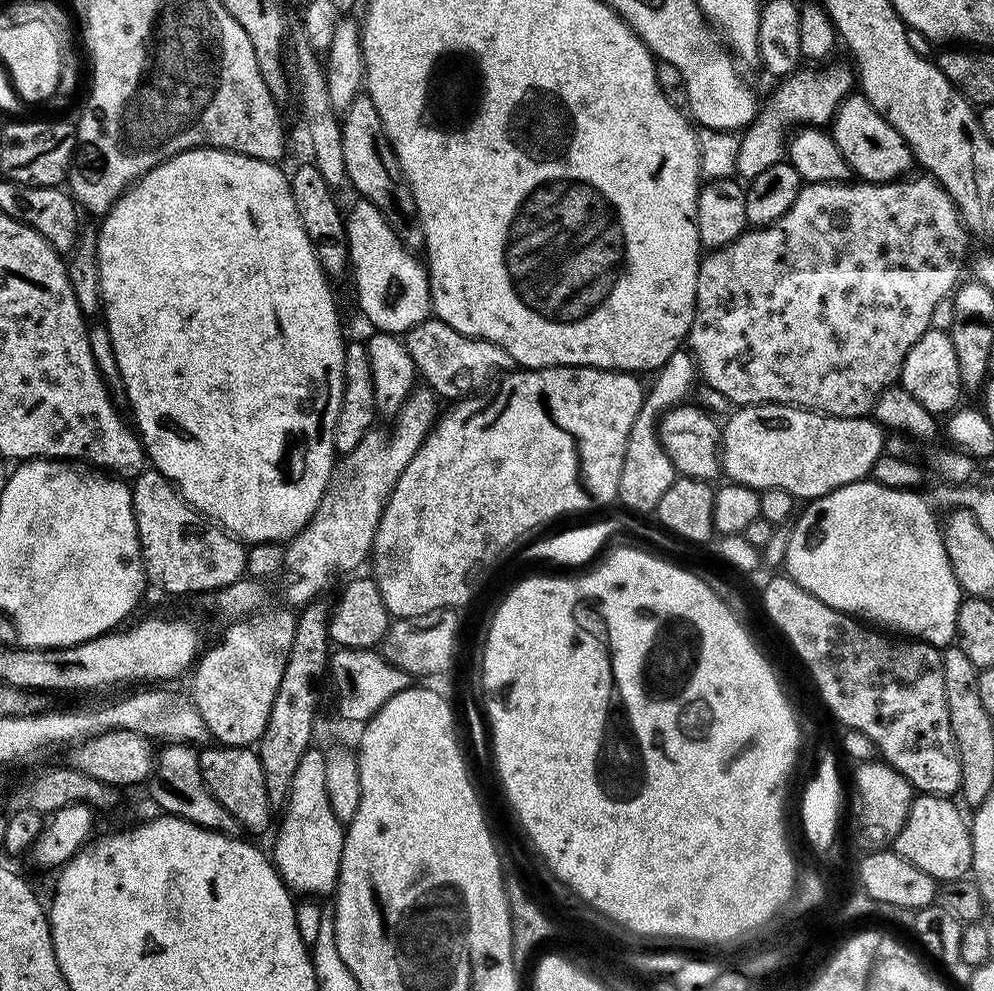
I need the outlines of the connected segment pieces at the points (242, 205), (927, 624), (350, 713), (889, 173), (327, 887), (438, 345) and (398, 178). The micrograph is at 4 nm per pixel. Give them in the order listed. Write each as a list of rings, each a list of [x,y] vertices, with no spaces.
[[[192,148],[189,152],[178,154],[166,162],[162,162],[157,168],[152,168],[145,176],[141,176],[127,192],[121,196],[108,215],[103,217],[101,228],[98,228],[96,237],[96,249],[98,250],[98,262],[100,263],[100,294],[102,297],[102,320],[110,330],[110,342],[114,342],[114,358],[118,358],[118,366],[115,371],[120,375],[124,383],[124,392],[128,395],[128,404],[132,407],[131,419],[140,437],[140,443],[144,446],[147,459],[151,467],[156,468],[167,480],[172,481],[177,492],[183,496],[187,504],[191,504],[197,512],[208,517],[209,520],[220,525],[226,532],[232,533],[237,540],[247,542],[249,545],[261,544],[262,542],[287,542],[301,532],[308,525],[309,518],[318,510],[318,502],[322,502],[322,494],[332,477],[334,461],[338,453],[334,446],[334,426],[338,422],[338,410],[342,398],[342,386],[344,385],[344,350],[346,340],[340,337],[340,316],[336,313],[336,304],[332,301],[332,292],[328,289],[329,277],[316,257],[316,251],[312,245],[312,239],[306,234],[306,230],[300,221],[298,210],[294,206],[292,197],[292,185],[289,177],[279,172],[275,163],[259,160],[253,156],[243,156],[237,152],[226,152],[222,148]]]
[[[872,478],[856,481],[855,484],[847,484],[838,490],[834,490],[825,496],[819,496],[817,500],[811,501],[808,508],[795,517],[790,534],[789,548],[786,550],[783,567],[787,575],[792,577],[798,586],[802,586],[810,594],[814,594],[822,602],[830,607],[837,608],[839,612],[846,612],[849,616],[855,616],[861,621],[872,626],[879,626],[892,634],[899,634],[904,638],[915,638],[917,641],[933,644],[935,648],[943,649],[951,645],[956,638],[956,619],[958,618],[958,606],[962,599],[962,593],[958,582],[954,578],[954,570],[950,566],[950,558],[946,558],[946,546],[944,545],[944,533],[938,523],[938,516],[934,513],[934,505],[927,495],[919,496],[921,493],[906,488],[892,489],[876,483]]]
[[[337,647],[328,661],[332,688],[336,691],[336,708],[344,720],[353,720],[357,726],[372,719],[394,694],[402,694],[413,687],[414,678],[406,670],[394,666],[379,651],[371,648]]]
[[[850,94],[840,103],[840,109],[830,121],[830,131],[838,150],[842,152],[842,158],[846,158],[853,173],[861,181],[887,184],[890,180],[907,177],[913,171],[912,149],[908,147],[902,134],[898,134],[898,130],[894,130],[894,126],[886,122],[886,118],[877,114],[863,94]]]
[[[313,746],[306,754],[302,754],[302,762],[298,762],[298,770],[294,774],[294,782],[290,786],[288,805],[282,810],[284,821],[280,824],[280,833],[276,836],[276,856],[274,863],[280,879],[288,885],[293,893],[303,894],[308,898],[321,898],[335,893],[340,878],[340,863],[344,853],[345,825],[334,818],[334,810],[330,810],[330,798],[326,798],[326,762],[323,751]]]
[[[435,318],[423,320],[409,332],[403,333],[402,339],[406,350],[410,350],[410,358],[414,358],[419,379],[431,388],[437,397],[444,399],[445,396],[448,402],[471,397],[471,392],[478,391],[483,384],[491,385],[501,374],[507,374],[514,368],[510,354],[506,354],[500,344],[482,340],[478,336],[458,334],[454,326],[446,326],[446,322]]]
[[[366,94],[358,95],[350,102],[340,121],[342,130],[342,154],[346,161],[347,183],[356,187],[356,196],[374,202],[378,210],[390,222],[394,234],[409,252],[416,254],[423,249],[424,231],[416,214],[414,194],[404,177],[402,166],[392,149],[390,138],[382,126],[378,106]]]

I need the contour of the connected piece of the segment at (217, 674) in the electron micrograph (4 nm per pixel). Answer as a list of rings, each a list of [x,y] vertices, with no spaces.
[[[275,607],[229,623],[224,637],[209,652],[207,649],[194,665],[190,695],[217,745],[252,746],[266,730],[274,694],[278,694],[278,685],[290,658],[290,646],[294,646],[297,617],[297,613],[287,607]]]

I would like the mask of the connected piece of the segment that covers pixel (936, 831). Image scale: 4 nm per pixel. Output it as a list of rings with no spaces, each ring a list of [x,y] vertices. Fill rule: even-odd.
[[[917,795],[894,845],[894,851],[906,862],[926,870],[938,882],[963,880],[972,871],[970,824],[952,803],[947,796]]]

